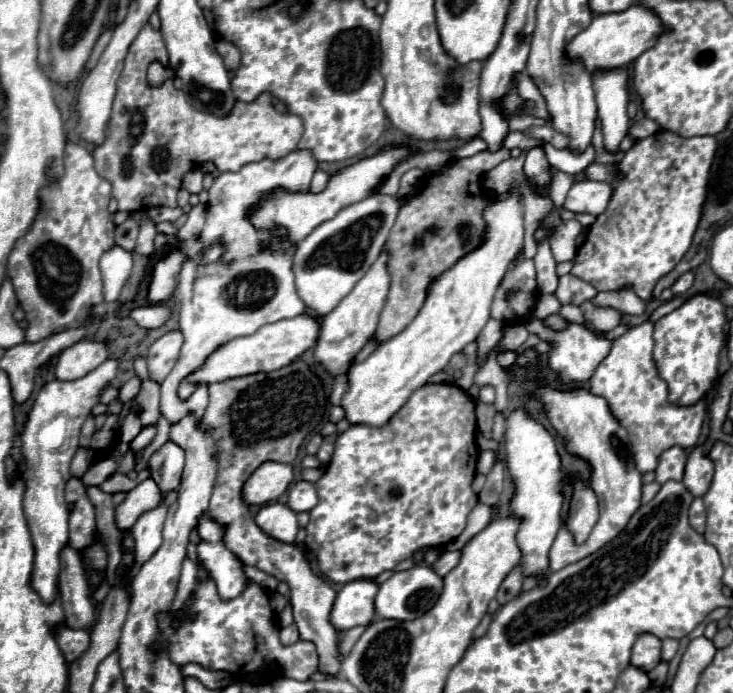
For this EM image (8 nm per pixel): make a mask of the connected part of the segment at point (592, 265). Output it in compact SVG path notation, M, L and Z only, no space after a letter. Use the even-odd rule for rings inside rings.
M659 130L649 138L637 140L637 144L625 154L619 166L605 166L605 164L591 164L585 172L589 180L603 180L613 186L613 198L605 214L597 216L595 224L587 232L585 244L577 250L575 266L571 270L573 276L593 284L597 290L617 290L625 284L633 286L633 292L641 300L651 300L655 284L669 274L675 264L685 256L691 246L693 234L697 230L701 208L707 196L707 182L709 182L709 168L715 156L717 142L713 136L693 136L683 138L667 130ZM621 170L625 174L623 180L615 180L613 172Z

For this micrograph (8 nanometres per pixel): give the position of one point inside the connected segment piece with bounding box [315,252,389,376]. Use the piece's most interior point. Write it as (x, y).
(351, 325)

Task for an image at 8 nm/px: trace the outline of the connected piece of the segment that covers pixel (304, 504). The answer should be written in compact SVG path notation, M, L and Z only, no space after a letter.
M295 482L289 490L289 500L287 500L287 506L293 510L293 512L309 512L311 508L317 506L317 490L315 490L315 484L311 482Z

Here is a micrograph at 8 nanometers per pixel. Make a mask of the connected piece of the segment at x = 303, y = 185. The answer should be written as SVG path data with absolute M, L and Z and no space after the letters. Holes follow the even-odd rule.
M295 150L289 156L285 156L285 160L261 160L261 164L247 164L239 172L223 172L219 178L215 178L213 186L209 188L209 206L207 206L205 228L203 228L203 232L199 234L197 240L187 240L187 242L181 244L187 260L183 262L181 272L179 272L177 296L179 296L179 304L181 304L179 324L181 324L181 334L183 334L185 342L181 346L181 354L179 354L177 364L173 366L169 376L161 382L161 404L159 404L159 410L167 418L169 424L177 424L181 418L185 418L189 414L195 416L197 424L203 418L207 402L209 402L207 384L199 382L197 390L187 398L179 398L177 390L179 390L179 384L189 374L197 372L203 366L203 362L219 346L223 346L225 342L229 342L233 338L249 336L263 324L277 322L277 320L283 320L283 318L295 318L295 316L305 312L305 304L297 296L297 290L295 290L295 284L293 284L293 278L295 278L295 274L293 274L293 254L297 250L297 244L287 238L287 230L283 226L255 228L249 220L249 210L253 206L257 206L261 202L261 198L265 194L273 192L273 190L307 192L315 170L317 170L317 162L313 160L311 152ZM213 244L219 244L223 248L223 256L217 262L203 266L201 264L203 250L213 246Z

